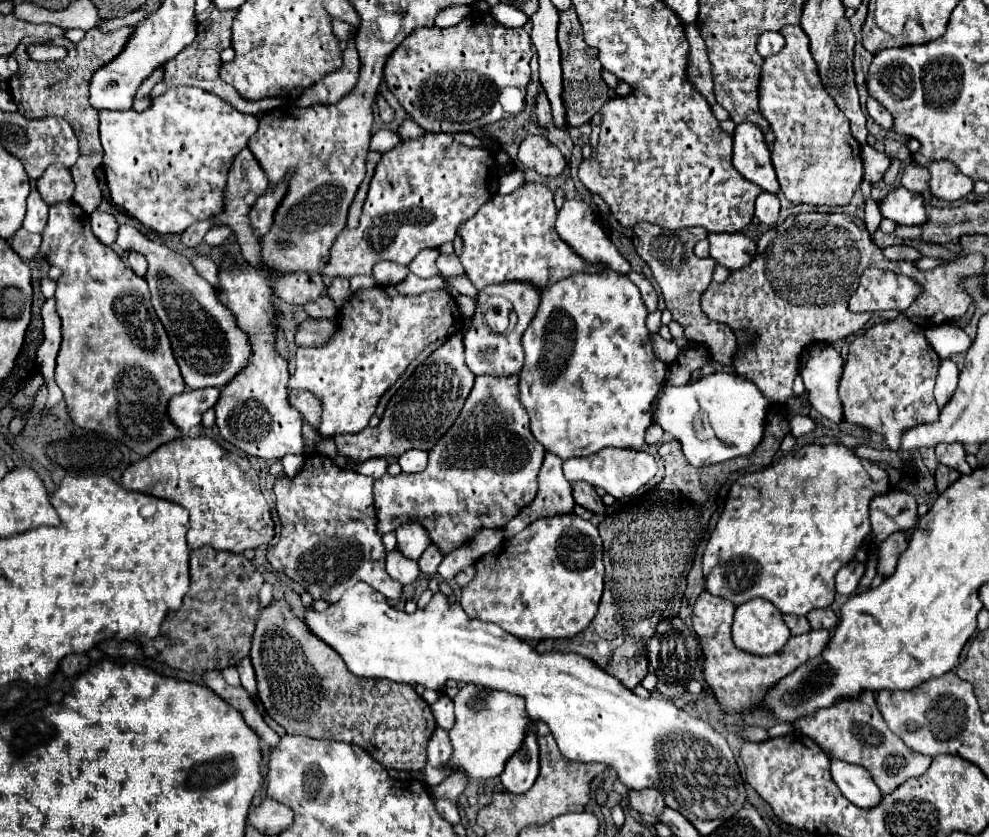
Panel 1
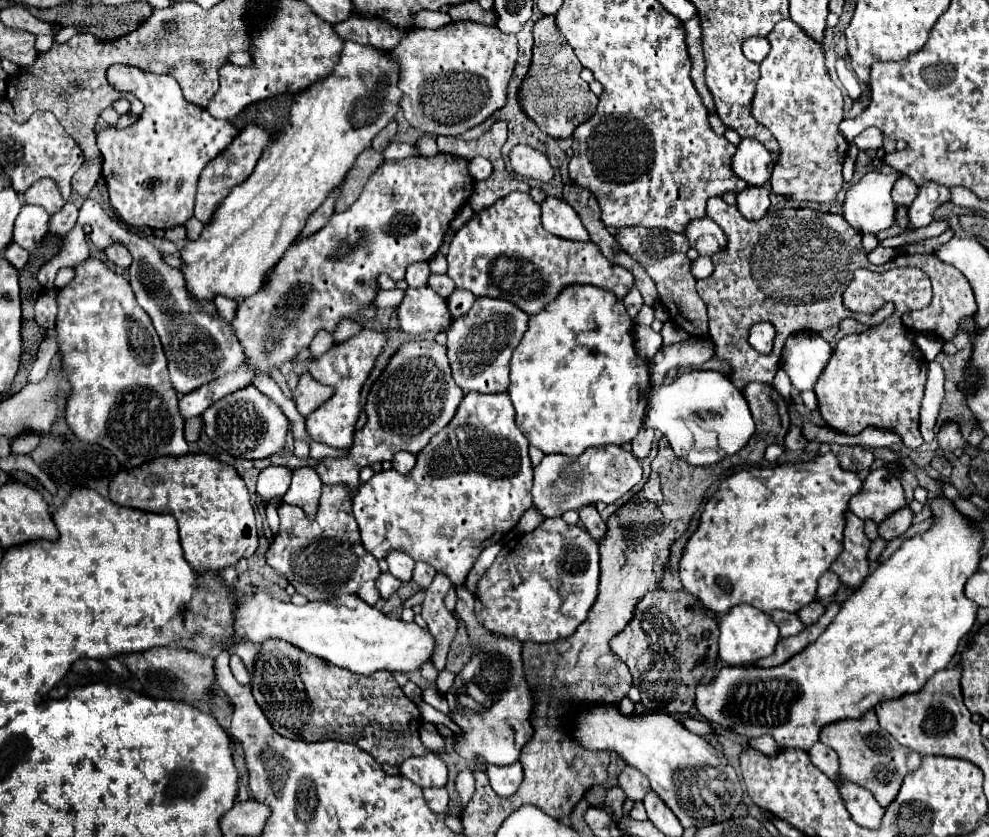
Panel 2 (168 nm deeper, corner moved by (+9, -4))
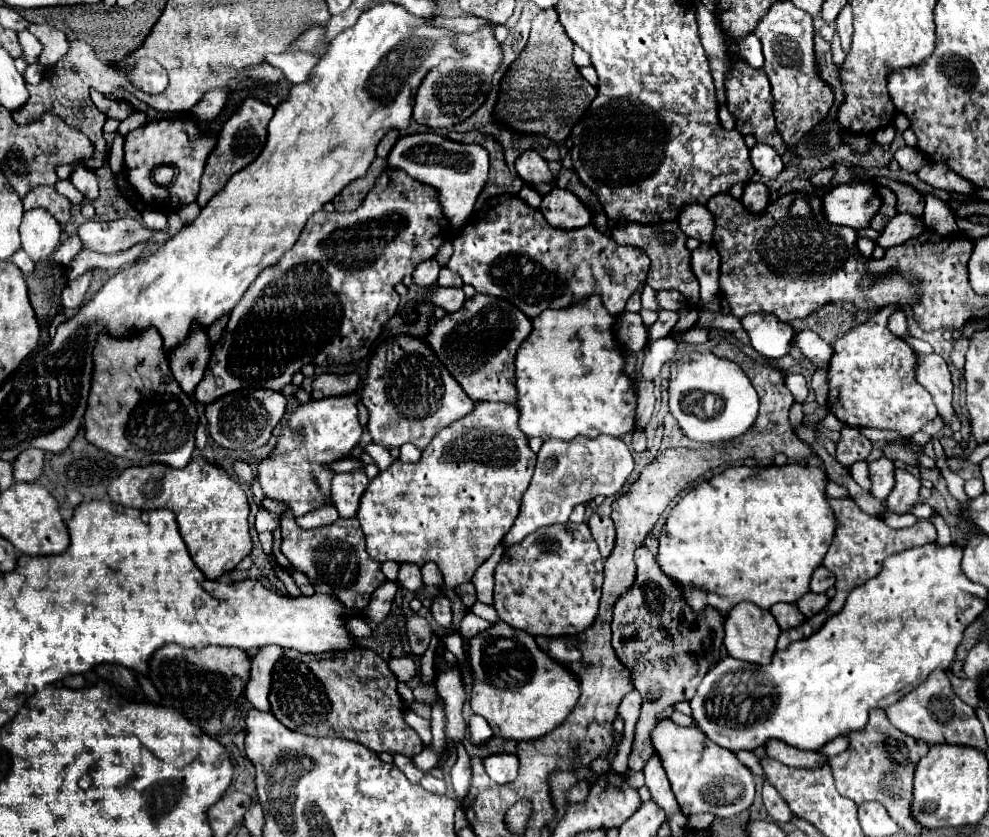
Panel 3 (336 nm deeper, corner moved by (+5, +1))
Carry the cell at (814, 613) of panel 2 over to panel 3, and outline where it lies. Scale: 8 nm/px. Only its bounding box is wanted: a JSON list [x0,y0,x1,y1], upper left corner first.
[797,592,829,618]

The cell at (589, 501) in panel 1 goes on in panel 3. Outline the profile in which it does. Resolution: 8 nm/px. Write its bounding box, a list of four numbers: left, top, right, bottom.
[589,514,615,560]

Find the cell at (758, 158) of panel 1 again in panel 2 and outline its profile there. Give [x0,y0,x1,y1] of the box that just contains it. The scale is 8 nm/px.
[731,139,773,185]

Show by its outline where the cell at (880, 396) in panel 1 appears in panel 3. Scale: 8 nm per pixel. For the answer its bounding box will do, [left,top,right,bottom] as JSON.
[827,306,937,438]

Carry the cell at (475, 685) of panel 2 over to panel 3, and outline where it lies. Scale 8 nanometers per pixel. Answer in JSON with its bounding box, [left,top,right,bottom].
[467,620,579,742]

